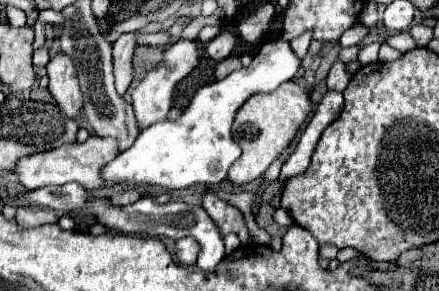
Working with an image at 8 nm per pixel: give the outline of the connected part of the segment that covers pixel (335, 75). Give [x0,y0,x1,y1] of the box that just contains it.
[327,61,351,91]

